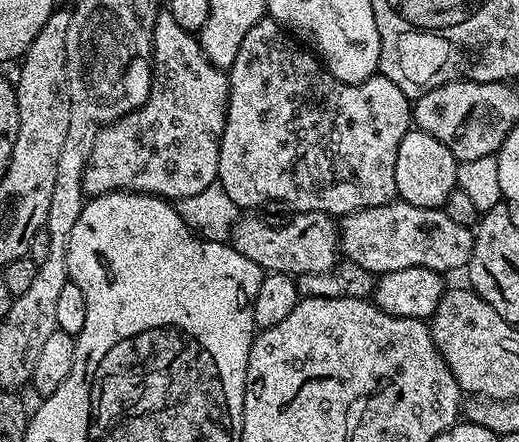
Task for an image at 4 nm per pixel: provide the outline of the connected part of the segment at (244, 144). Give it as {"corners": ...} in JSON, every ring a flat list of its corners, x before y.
{"corners":[[264,17,245,33,245,41,241,41,241,49,237,49,237,61,229,69,231,92,227,102,227,124,221,137,221,153,219,154,218,182,233,197,233,201,240,209,254,207,259,209,263,203,269,201,287,202,296,212,324,211,336,217,351,217,361,210,371,206,381,206,392,202,396,198,397,181,397,149,407,131,413,127,413,103,393,81,389,81,381,74,373,74,360,83,342,83,337,81,325,70,322,62,287,28,281,26,276,19]]}

